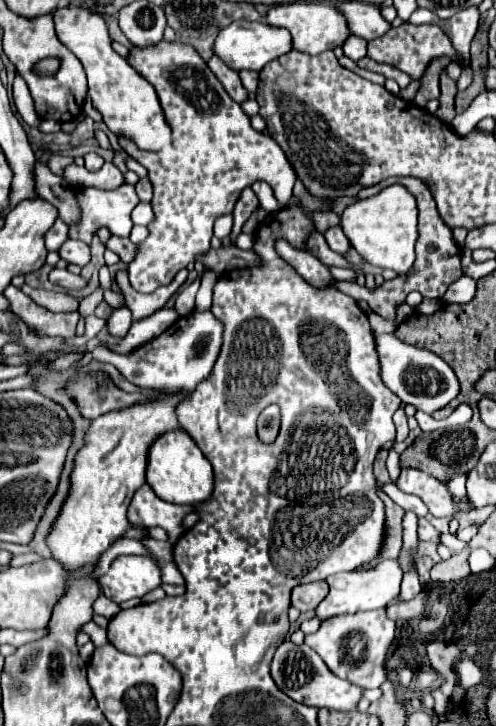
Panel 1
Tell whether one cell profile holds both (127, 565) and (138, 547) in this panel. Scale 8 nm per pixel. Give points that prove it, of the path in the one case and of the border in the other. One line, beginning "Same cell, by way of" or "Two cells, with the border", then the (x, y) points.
Two cells, with the border (98, 580), (100, 579), (100, 576), (103, 576), (104, 574), (108, 573), (110, 564), (120, 556), (136, 555), (147, 556), (153, 559)

